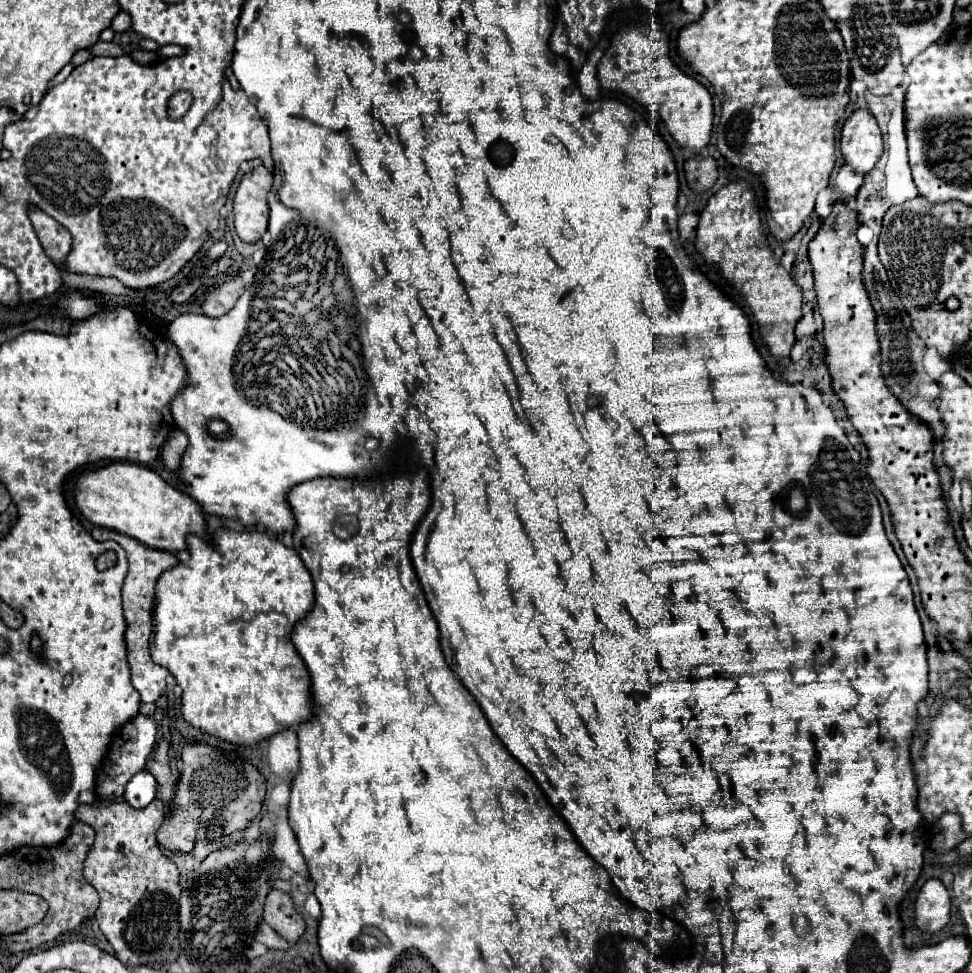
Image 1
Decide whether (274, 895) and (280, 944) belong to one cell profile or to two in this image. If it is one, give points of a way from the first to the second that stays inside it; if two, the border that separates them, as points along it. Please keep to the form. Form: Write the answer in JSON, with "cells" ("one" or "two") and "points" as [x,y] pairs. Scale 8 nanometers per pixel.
{"cells":"two","points":[[263,921],[265,921],[271,928],[273,928],[273,930],[275,930],[275,932],[277,932],[277,934],[280,934],[283,938]]}

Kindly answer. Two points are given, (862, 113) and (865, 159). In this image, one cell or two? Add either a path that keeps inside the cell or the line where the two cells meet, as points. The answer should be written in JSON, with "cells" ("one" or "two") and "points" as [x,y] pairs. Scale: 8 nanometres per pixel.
{"cells":"one","points":[[868,140],[874,152]]}

